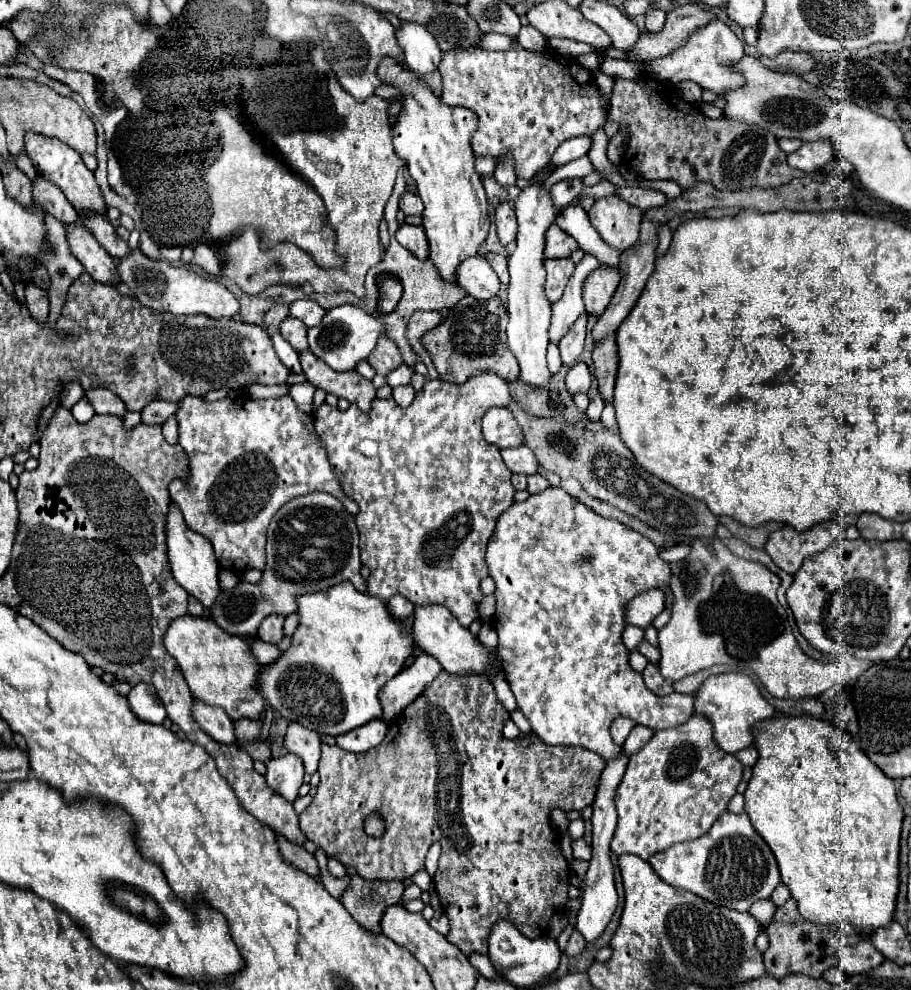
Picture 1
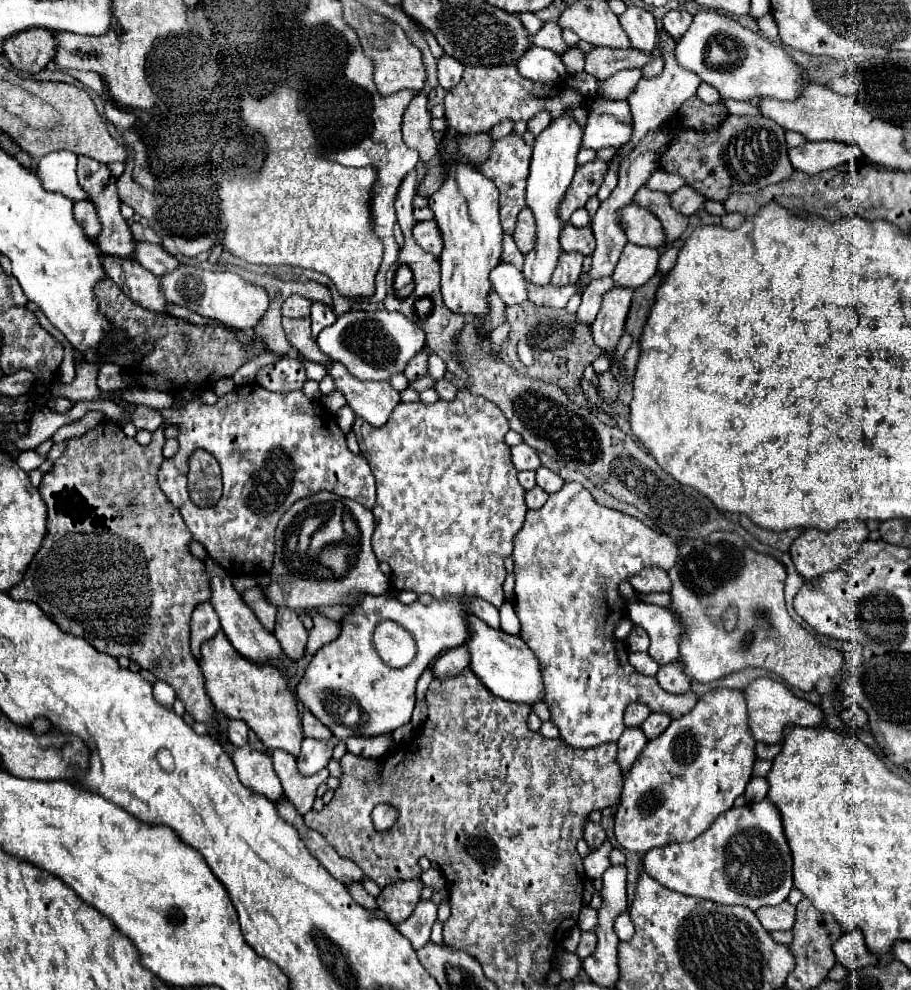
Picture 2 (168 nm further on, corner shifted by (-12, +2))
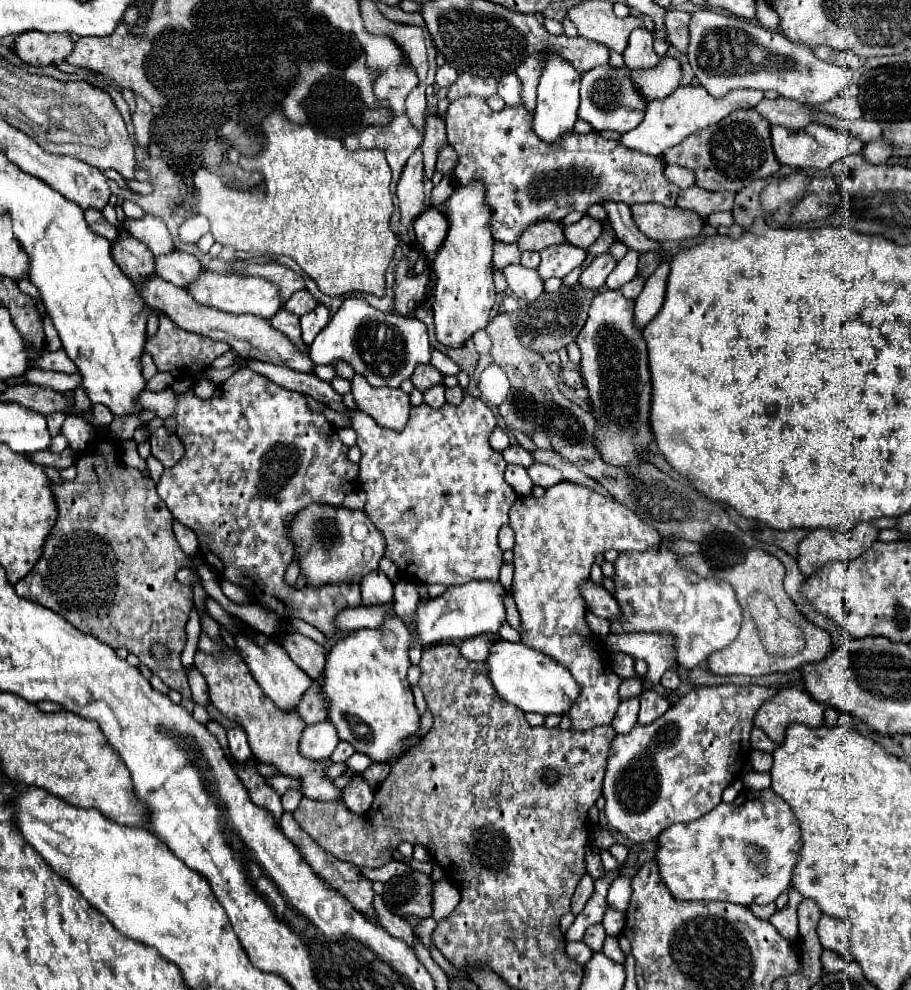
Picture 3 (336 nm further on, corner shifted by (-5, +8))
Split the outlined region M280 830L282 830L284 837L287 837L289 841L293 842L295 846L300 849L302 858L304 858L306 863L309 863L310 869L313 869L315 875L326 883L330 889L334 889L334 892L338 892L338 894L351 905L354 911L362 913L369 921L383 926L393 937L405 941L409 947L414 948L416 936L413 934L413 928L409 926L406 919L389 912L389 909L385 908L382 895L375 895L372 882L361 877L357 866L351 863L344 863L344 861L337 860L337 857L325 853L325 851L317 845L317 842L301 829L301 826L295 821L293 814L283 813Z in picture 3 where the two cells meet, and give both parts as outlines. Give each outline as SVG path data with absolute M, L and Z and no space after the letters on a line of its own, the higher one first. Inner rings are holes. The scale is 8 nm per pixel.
M287 812L283 813L280 822L280 830L282 830L284 837L287 837L289 841L293 842L295 846L300 849L302 858L304 858L306 863L309 863L310 869L313 869L313 872L315 872L315 875L317 875L321 881L326 883L330 889L334 889L334 892L338 892L338 894L351 905L354 911L362 913L369 921L380 925L374 907L375 892L372 888L372 882L361 877L357 866L351 863L344 863L344 861L337 860L337 857L325 853L325 851L317 845L317 842L301 829L301 826L295 821L293 814Z
M375 895L374 907L380 926L383 926L393 937L405 941L409 947L414 948L416 936L414 936L413 928L409 926L408 921L389 912L389 909L385 908L382 895Z

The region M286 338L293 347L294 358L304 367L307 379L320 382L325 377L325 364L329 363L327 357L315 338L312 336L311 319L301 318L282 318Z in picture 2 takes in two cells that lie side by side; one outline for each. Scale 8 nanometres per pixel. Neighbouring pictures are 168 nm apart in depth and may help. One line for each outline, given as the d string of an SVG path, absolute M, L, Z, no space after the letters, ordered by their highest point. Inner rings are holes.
M309 317L282 318L282 326L294 353L302 355L312 362L329 363L330 357L327 357L320 350L315 338L312 336L311 319Z
M294 353L293 356L295 360L303 365L308 380L320 382L325 377L325 364L312 362L297 353Z

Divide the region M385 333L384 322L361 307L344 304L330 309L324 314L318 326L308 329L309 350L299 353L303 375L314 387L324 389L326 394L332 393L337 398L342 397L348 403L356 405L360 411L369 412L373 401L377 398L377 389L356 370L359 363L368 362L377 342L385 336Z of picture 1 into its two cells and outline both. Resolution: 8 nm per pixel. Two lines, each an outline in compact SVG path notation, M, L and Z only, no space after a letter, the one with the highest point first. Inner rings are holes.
M344 304L330 309L318 326L308 329L309 351L327 363L334 371L345 373L357 370L361 362L368 362L375 351L377 342L385 336L386 325L366 310L351 304Z
M309 350L299 355L303 375L314 387L324 389L326 394L332 393L337 398L346 399L348 403L356 405L360 411L371 410L373 401L377 398L377 389L371 381L356 371L336 372Z

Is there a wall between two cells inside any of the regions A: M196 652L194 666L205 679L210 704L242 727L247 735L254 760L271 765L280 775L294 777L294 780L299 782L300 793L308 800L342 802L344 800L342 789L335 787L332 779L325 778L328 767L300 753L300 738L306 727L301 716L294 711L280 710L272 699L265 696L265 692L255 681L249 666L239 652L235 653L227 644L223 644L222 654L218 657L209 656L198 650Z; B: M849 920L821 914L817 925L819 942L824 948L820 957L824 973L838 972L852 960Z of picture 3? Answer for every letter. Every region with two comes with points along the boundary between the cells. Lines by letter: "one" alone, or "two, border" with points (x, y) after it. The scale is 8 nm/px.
A: one
B: two, border (824, 949), (830, 948), (842, 954), (848, 960)

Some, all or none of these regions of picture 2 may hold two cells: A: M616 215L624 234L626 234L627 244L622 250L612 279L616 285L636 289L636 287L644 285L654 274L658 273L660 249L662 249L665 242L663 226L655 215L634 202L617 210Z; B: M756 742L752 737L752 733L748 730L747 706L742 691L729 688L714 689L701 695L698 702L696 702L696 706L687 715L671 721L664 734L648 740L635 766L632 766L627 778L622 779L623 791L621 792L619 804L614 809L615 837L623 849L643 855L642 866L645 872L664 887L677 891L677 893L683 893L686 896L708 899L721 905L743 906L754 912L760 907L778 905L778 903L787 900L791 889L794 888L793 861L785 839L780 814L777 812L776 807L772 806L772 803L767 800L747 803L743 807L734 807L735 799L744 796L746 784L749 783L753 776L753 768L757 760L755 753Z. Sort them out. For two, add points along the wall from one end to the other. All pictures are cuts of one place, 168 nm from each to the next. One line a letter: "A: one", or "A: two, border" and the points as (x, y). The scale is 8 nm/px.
A: two, border (627, 242), (643, 246), (659, 249)
B: two, border (733, 806), (722, 812), (698, 836), (656, 846), (642, 854)

